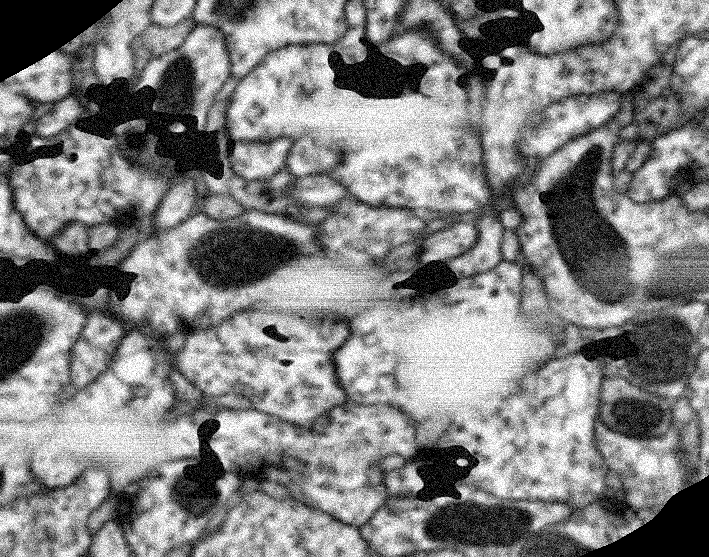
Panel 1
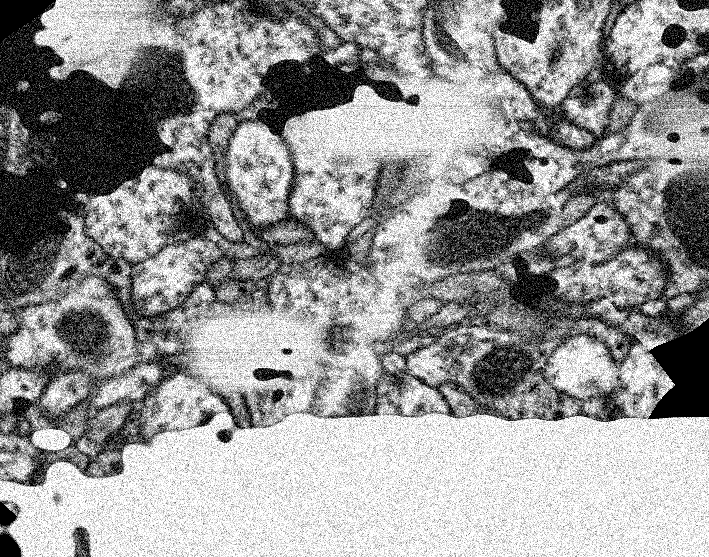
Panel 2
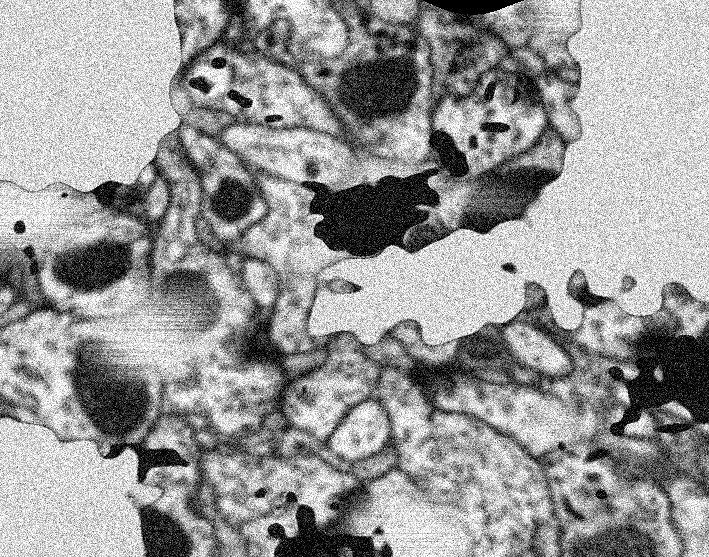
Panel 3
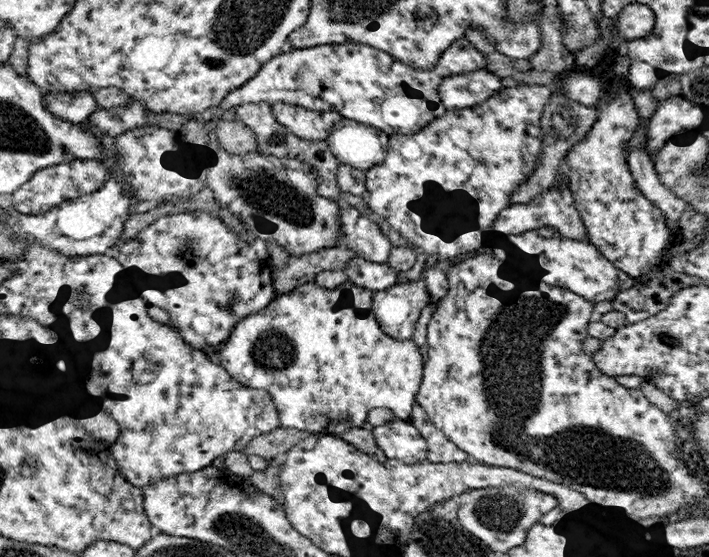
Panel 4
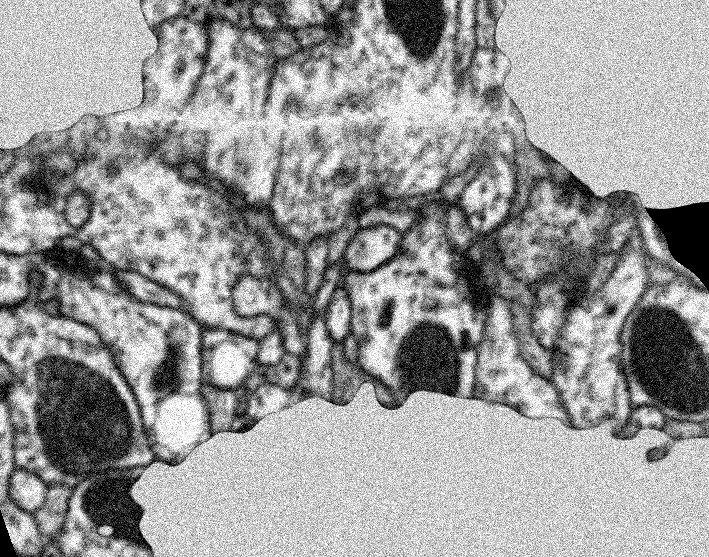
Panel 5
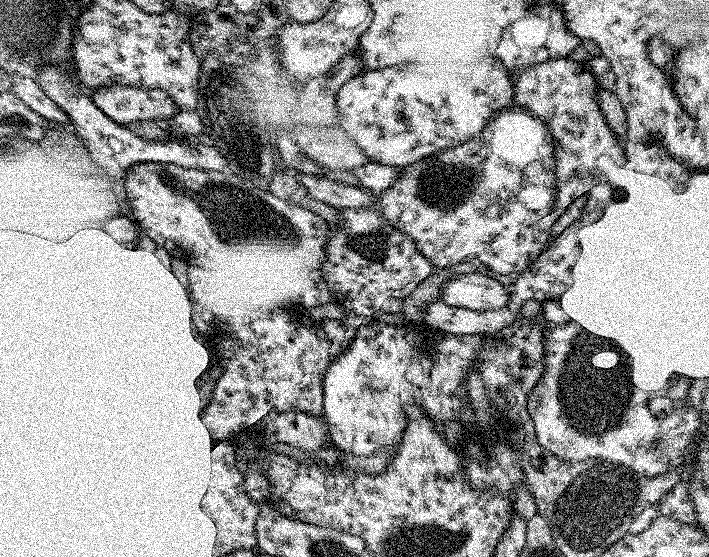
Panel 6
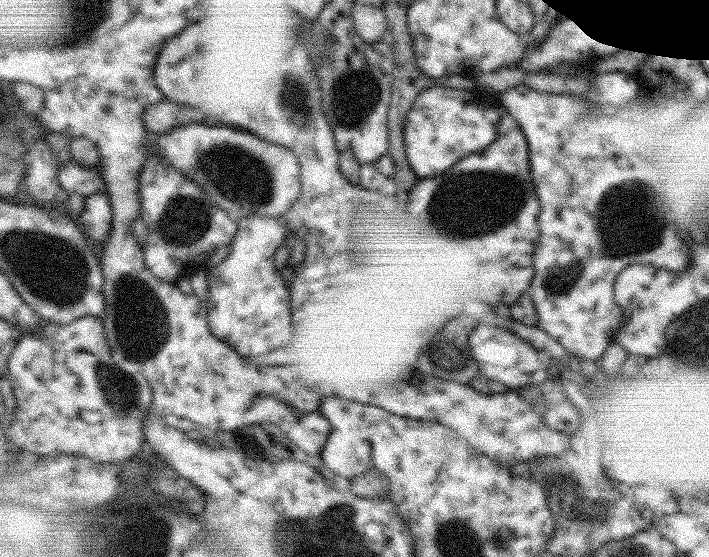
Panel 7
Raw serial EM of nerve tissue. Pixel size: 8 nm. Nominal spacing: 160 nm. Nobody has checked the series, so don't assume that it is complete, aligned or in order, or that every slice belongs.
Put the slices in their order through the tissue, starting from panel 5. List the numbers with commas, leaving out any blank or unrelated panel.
5, 4, 1, 6, 2, 3, 7

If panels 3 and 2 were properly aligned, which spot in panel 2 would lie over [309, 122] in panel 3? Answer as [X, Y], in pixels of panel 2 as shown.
[511, 306]

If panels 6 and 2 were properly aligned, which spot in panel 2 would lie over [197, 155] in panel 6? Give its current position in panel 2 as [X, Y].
[538, 256]

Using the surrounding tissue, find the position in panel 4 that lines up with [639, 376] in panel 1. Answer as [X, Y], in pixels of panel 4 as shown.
[478, 518]

